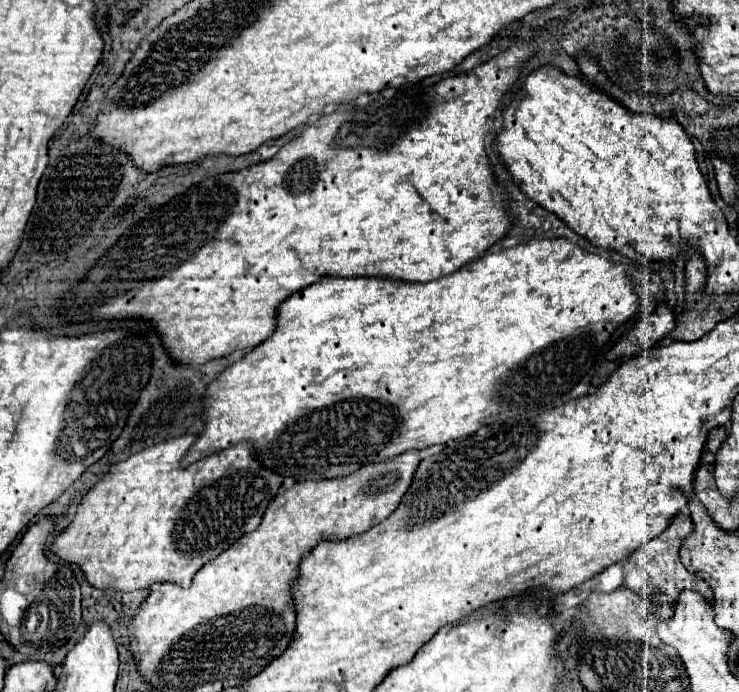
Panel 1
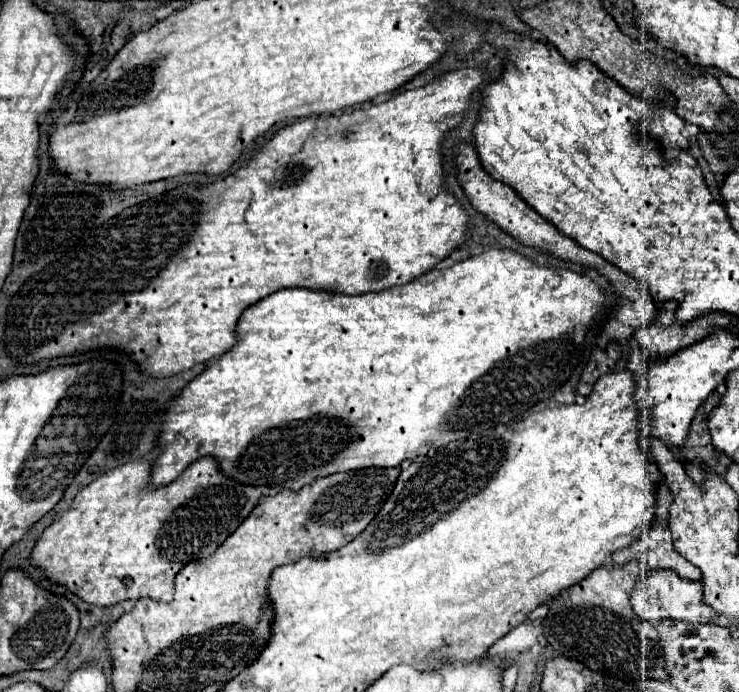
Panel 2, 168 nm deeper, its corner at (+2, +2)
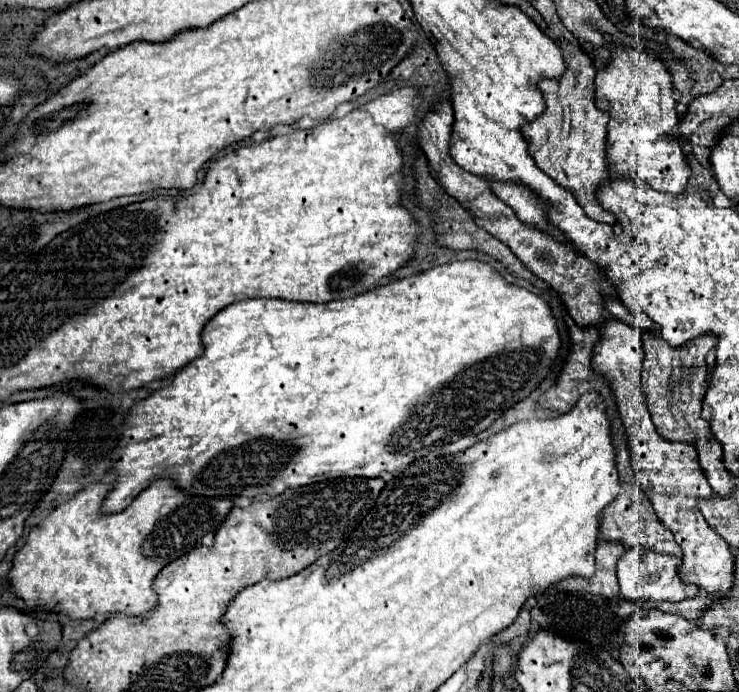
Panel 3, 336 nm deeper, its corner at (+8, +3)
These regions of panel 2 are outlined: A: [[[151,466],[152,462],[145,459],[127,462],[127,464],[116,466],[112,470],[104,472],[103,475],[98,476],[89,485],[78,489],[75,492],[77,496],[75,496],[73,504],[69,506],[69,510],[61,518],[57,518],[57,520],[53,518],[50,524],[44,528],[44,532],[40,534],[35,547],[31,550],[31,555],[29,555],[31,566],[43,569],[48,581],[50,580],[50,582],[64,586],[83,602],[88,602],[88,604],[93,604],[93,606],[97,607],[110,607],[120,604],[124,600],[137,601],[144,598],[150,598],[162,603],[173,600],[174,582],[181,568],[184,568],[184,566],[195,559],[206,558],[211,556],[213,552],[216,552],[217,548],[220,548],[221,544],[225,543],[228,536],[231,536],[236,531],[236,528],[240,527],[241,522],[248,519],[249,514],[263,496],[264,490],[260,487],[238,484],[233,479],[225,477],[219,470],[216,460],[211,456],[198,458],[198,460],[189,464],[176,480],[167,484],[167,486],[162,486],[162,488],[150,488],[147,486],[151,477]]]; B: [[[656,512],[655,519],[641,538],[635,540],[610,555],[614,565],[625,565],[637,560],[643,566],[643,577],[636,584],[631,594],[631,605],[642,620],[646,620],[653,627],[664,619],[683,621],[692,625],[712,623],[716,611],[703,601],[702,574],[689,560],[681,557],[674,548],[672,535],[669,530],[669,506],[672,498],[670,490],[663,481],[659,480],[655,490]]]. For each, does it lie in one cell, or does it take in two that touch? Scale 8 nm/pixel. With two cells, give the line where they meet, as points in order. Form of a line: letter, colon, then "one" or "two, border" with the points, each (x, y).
A: one
B: two, border (643, 567), (646, 565), (666, 567), (674, 569), (686, 579), (699, 581)

